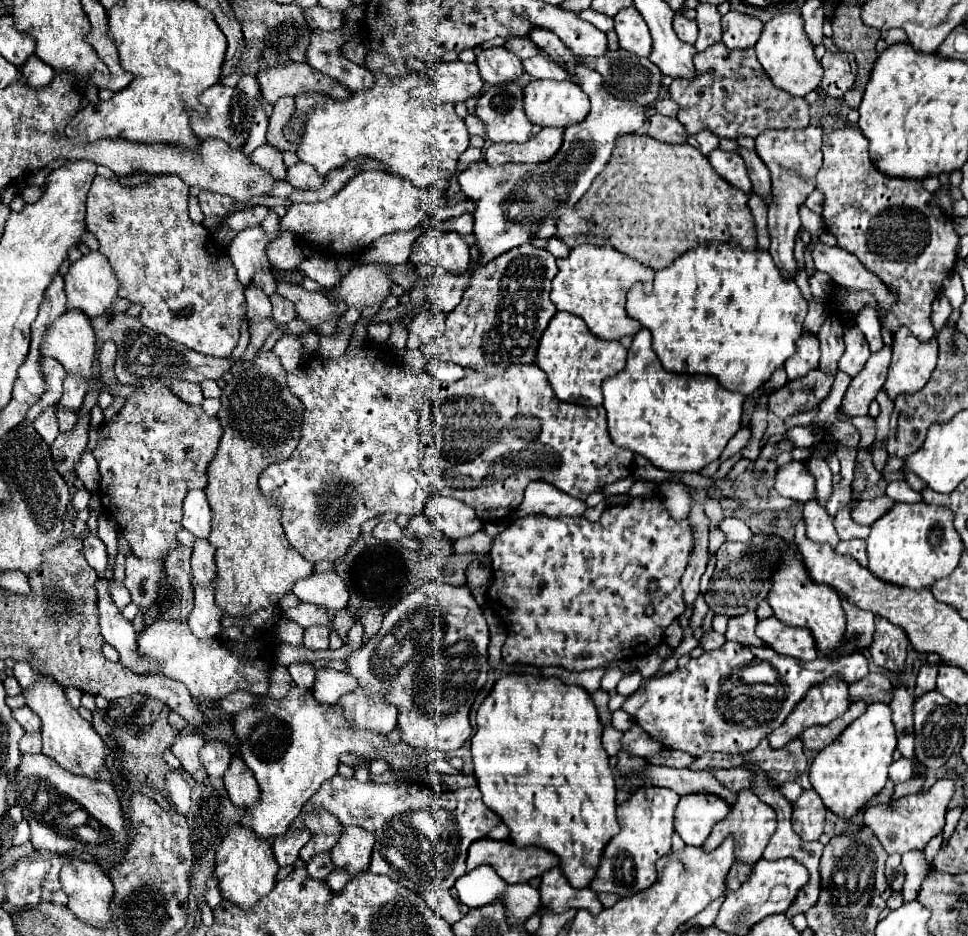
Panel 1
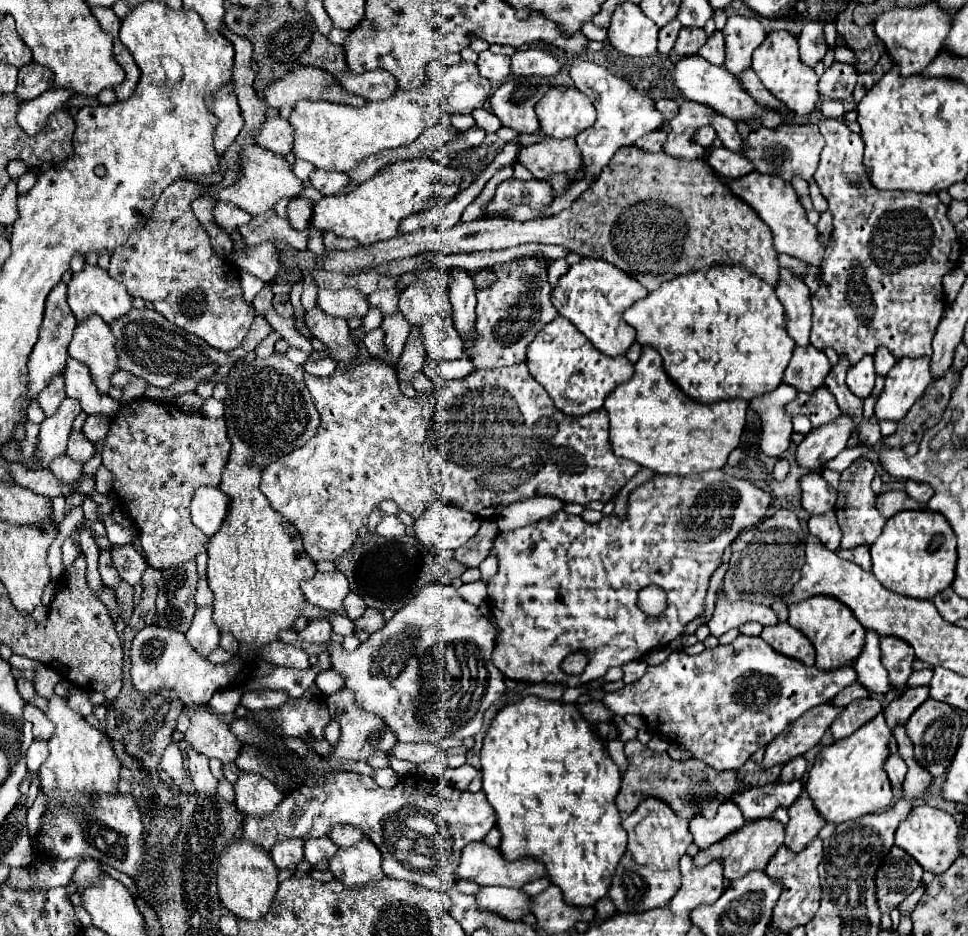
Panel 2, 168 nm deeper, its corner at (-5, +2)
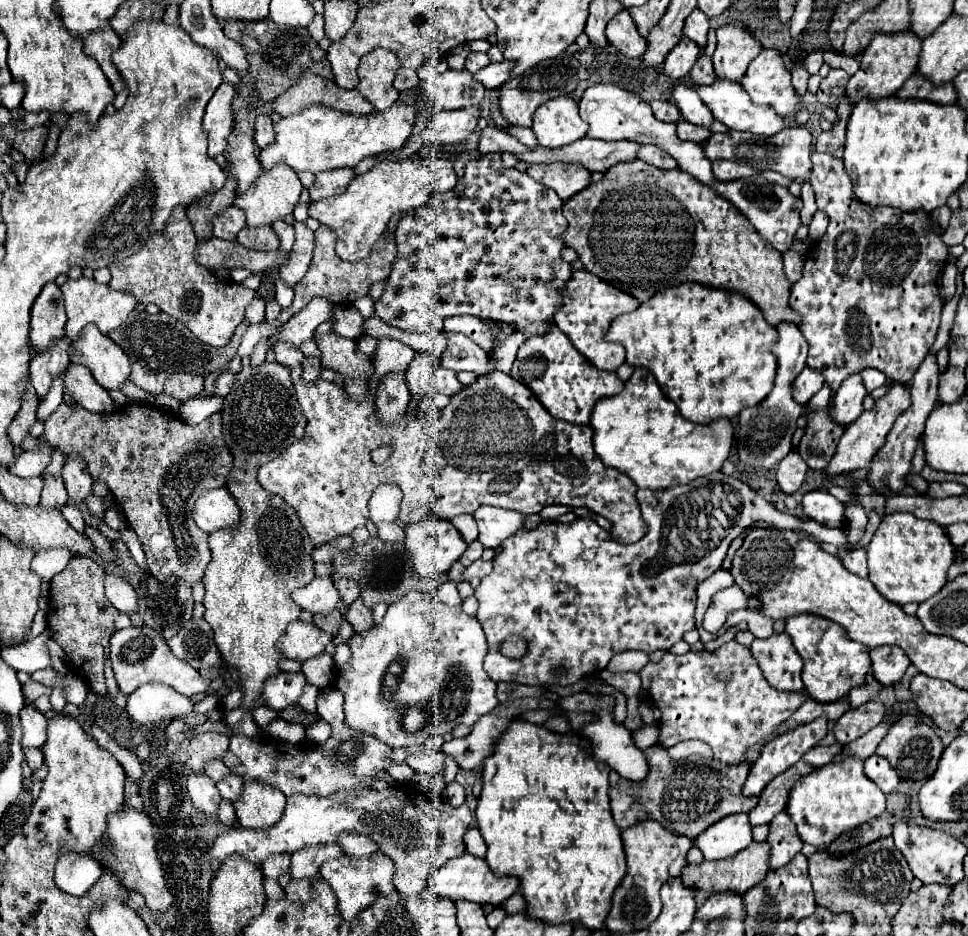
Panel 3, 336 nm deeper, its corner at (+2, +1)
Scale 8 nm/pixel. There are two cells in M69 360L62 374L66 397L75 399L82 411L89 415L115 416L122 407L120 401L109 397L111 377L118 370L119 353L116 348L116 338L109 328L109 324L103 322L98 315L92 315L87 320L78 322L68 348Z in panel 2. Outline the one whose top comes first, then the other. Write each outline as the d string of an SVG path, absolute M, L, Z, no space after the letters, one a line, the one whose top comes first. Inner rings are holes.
M98 315L78 322L68 348L69 357L84 363L101 394L108 394L111 377L118 370L119 353L116 338Z
M69 358L62 374L66 397L75 399L82 411L89 415L105 415L110 419L119 412L122 403L97 390L87 365Z

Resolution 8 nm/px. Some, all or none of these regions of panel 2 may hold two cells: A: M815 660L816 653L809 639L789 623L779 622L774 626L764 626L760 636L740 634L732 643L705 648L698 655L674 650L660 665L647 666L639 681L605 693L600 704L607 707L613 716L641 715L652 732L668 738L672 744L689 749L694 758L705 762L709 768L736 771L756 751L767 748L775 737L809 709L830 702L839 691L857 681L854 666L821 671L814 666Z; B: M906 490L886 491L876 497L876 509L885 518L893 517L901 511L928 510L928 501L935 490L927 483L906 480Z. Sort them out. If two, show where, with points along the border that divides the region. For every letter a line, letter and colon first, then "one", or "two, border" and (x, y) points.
A: two, border (760, 636), (777, 653), (794, 658), (806, 666), (813, 666)
B: two, border (906, 490), (912, 498), (927, 503)

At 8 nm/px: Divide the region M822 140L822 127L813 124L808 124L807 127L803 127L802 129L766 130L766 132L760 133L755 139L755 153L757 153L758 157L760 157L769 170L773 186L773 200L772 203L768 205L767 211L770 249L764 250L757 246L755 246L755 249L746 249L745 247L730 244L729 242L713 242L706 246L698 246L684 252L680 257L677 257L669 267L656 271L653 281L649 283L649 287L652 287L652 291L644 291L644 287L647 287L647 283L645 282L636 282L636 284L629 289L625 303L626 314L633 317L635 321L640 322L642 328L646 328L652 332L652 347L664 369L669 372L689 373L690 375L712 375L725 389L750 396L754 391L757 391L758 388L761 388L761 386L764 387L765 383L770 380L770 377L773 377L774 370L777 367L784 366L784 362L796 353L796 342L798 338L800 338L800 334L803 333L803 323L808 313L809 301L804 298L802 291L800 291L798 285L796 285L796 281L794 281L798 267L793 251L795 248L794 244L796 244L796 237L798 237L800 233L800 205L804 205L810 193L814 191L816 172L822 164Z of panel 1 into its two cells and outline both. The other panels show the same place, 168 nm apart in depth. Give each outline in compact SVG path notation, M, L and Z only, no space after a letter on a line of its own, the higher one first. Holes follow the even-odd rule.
M808 124L802 129L766 130L755 139L755 153L763 161L771 175L773 200L768 205L768 233L770 234L770 256L783 274L794 278L797 262L794 257L796 237L800 233L800 205L815 189L815 176L822 164L822 127Z
M713 242L684 252L669 267L656 271L653 281L649 283L652 291L644 291L647 283L636 282L626 295L625 309L626 314L633 317L635 321L640 322L642 328L652 332L652 347L664 369L669 372L689 373L690 375L712 375L725 389L750 396L761 386L764 387L770 377L773 377L774 370L777 367L784 366L784 362L796 353L796 342L800 338L800 334L803 333L803 323L808 313L809 301L804 298L802 291L800 291L794 280L794 278L789 278L788 275L783 274L781 268L776 266L767 250L760 249L757 246L755 246L755 249L746 249L729 242Z

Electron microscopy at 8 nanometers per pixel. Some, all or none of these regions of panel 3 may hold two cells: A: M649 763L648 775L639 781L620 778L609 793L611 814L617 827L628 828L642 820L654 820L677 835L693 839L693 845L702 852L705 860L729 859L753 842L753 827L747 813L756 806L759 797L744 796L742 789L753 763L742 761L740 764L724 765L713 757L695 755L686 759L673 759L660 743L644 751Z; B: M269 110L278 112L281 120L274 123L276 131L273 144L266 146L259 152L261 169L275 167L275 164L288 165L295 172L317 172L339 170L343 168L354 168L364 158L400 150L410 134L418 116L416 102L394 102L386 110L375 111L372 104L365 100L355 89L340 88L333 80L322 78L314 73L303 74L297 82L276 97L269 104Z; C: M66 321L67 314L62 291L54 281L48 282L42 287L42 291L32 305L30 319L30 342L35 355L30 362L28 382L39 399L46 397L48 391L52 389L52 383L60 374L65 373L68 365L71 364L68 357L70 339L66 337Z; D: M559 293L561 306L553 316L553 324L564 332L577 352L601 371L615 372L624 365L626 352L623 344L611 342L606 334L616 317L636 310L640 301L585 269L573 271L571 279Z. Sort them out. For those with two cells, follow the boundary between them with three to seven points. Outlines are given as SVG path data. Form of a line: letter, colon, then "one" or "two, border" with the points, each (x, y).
A: two, border (746, 813), (739, 812), (726, 815), (712, 823), (693, 839)
B: two, border (374, 111), (364, 114), (348, 113), (328, 105), (313, 104), (282, 117)
C: two, border (65, 337), (58, 339), (44, 351), (35, 354)
D: one

